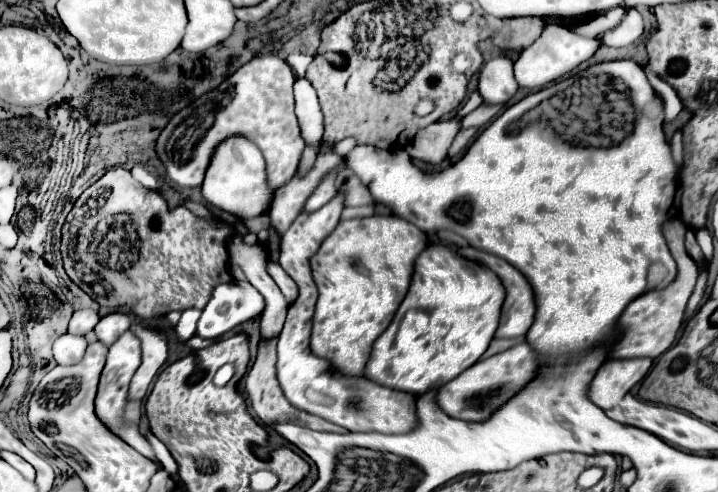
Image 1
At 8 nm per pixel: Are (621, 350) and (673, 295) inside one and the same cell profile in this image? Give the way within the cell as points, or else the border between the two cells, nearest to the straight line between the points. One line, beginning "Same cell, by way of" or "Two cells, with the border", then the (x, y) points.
Same cell, by way of (626, 341), (648, 326)

